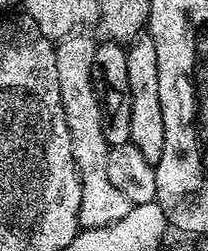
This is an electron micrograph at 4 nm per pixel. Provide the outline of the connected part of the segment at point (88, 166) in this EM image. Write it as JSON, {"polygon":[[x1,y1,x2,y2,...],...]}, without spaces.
{"polygon":[[72,33,58,40,55,49,57,81,61,85,61,105,65,109,65,125,69,125,69,137,73,141,73,157,83,179,81,185,81,209,79,226,83,229,101,229,121,221,130,213,132,204,125,193,120,193,109,181,108,162,111,146,105,141,103,114,93,85,93,53,96,40,83,33]]}

